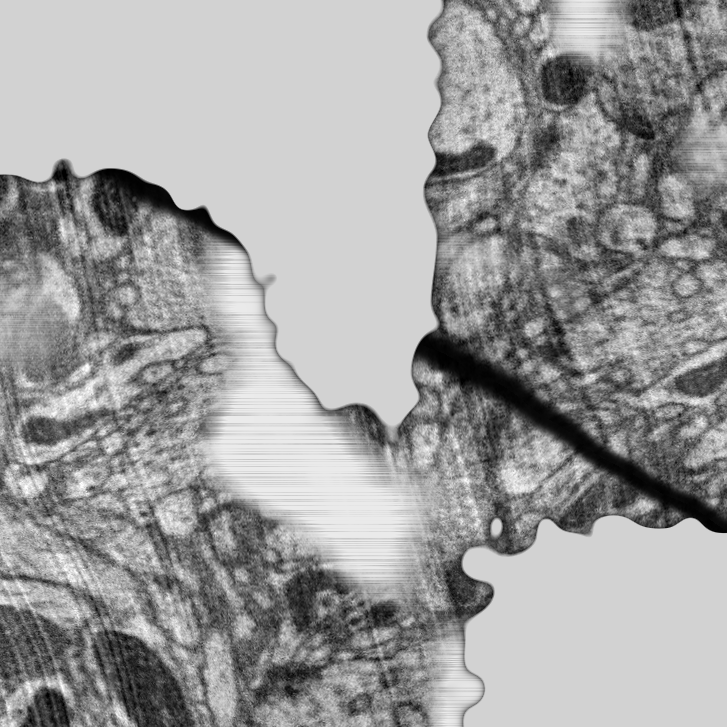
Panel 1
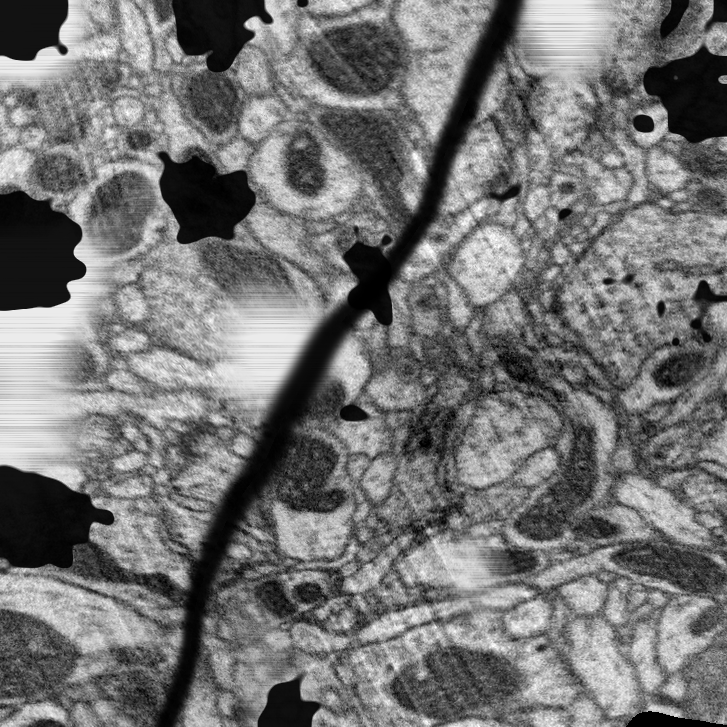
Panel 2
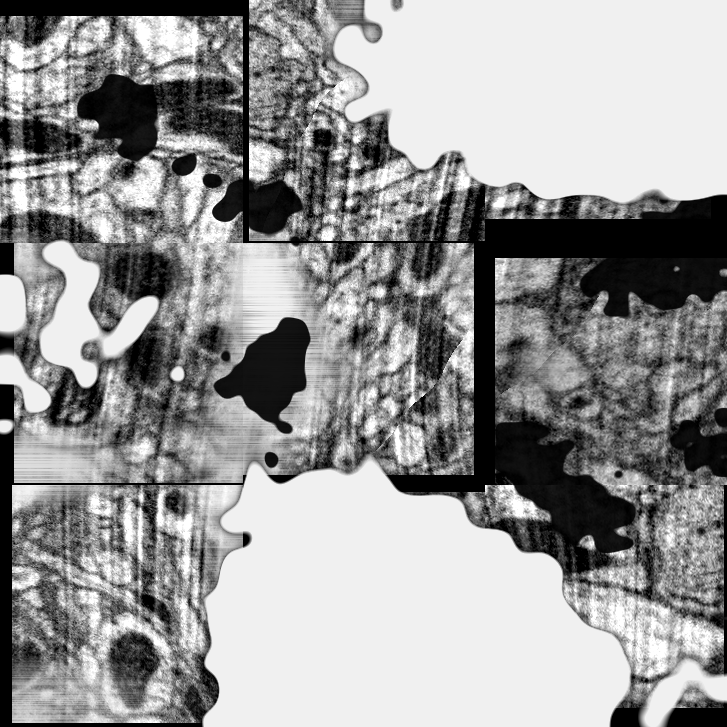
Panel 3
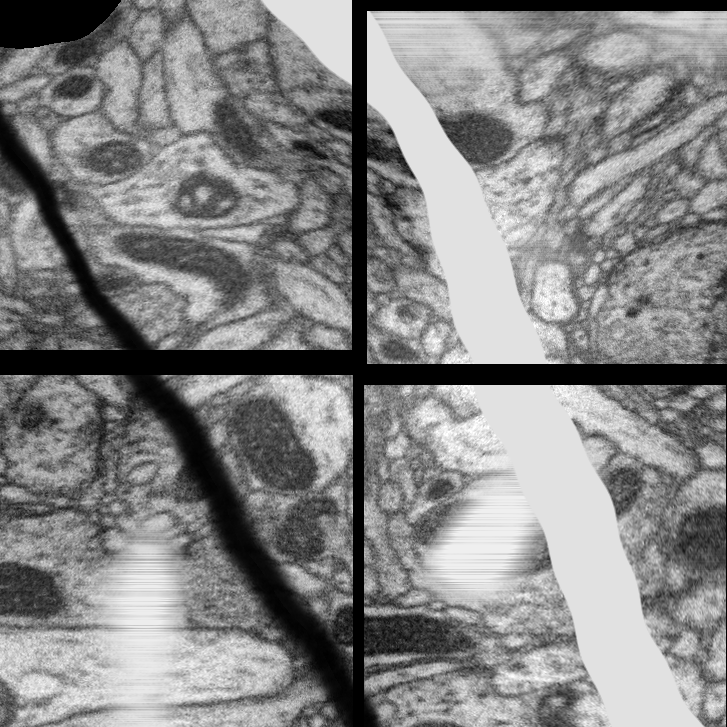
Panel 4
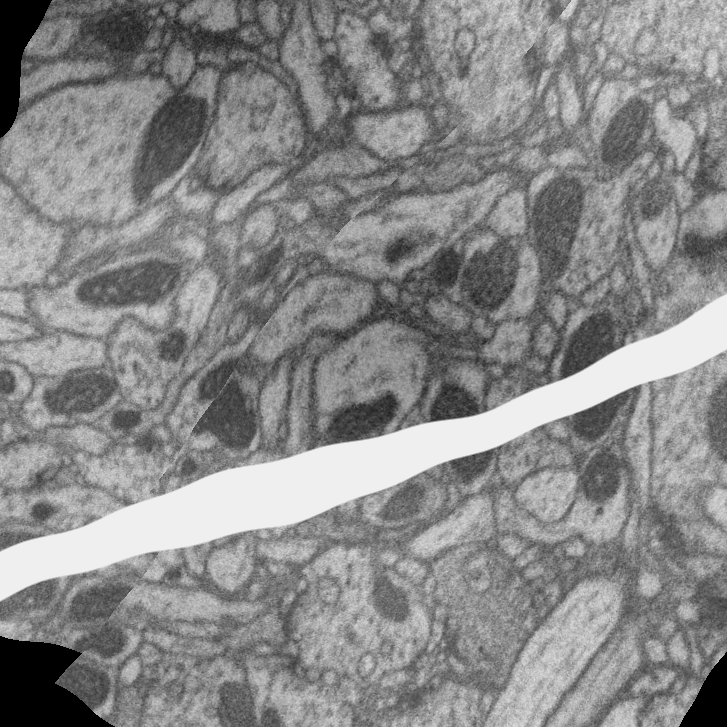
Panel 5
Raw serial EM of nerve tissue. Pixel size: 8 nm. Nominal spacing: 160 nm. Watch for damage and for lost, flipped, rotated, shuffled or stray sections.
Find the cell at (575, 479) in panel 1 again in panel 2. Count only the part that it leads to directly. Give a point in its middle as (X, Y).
(542, 464)

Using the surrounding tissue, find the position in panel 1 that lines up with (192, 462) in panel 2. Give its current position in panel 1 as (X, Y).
(140, 428)

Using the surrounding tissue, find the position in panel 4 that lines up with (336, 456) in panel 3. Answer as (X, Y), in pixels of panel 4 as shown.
(596, 237)

